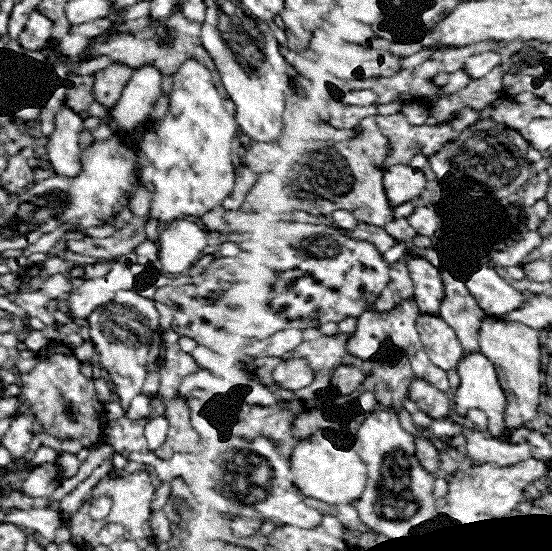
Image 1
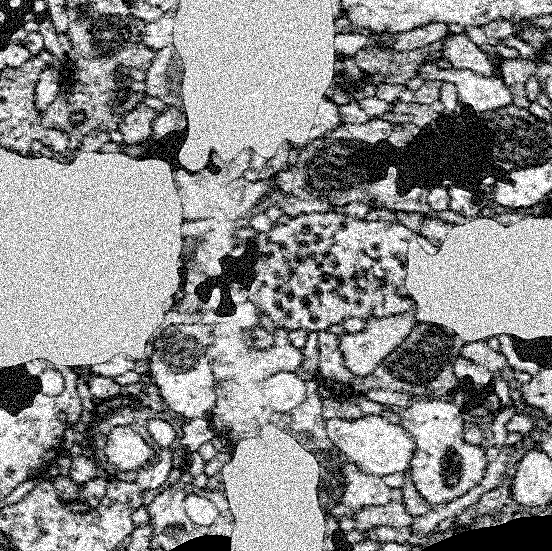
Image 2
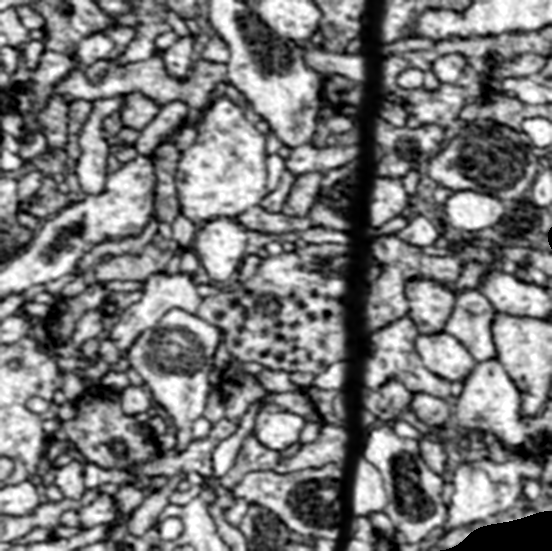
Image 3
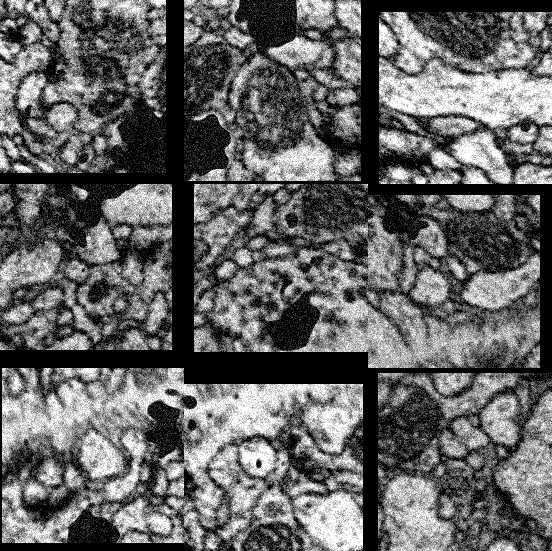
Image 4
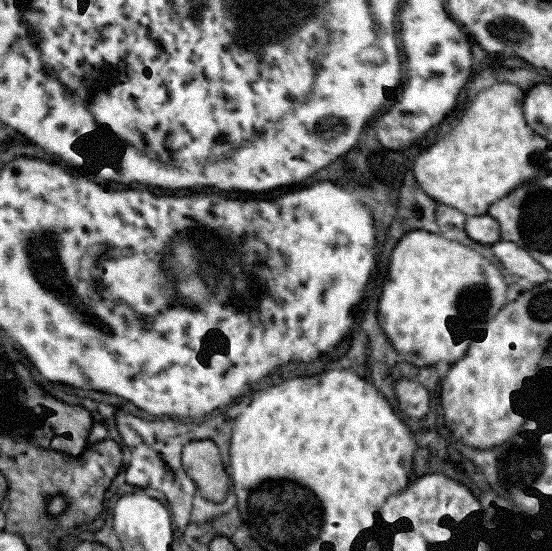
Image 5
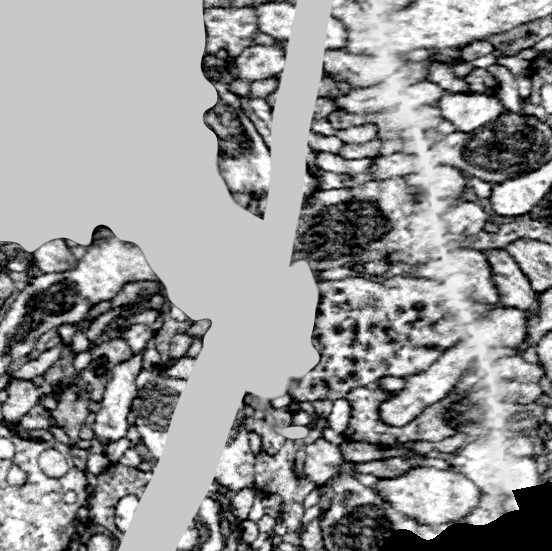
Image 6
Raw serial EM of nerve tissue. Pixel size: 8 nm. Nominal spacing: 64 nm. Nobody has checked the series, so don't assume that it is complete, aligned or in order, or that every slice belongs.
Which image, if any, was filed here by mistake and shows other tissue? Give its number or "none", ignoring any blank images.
5

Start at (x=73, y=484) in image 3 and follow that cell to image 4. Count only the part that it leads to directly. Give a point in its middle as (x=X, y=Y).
(x=50, y=472)

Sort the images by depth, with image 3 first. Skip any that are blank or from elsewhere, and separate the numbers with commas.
3, 1, 6, 2, 4

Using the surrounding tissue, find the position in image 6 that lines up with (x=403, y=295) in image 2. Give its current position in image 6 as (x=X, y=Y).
(x=433, y=345)

